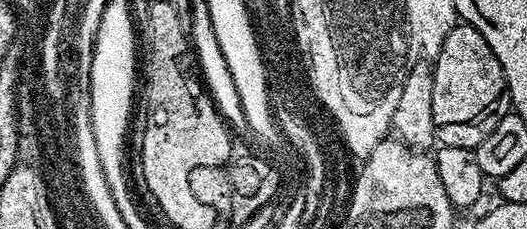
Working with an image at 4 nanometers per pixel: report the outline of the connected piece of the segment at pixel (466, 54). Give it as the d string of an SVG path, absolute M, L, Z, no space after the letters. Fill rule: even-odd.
M458 24L450 26L444 31L445 39L437 50L437 60L432 63L434 84L432 85L432 115L437 128L443 126L465 126L484 112L487 106L494 104L497 97L506 93L505 73L495 56L491 52L491 44L483 40L483 36L474 26Z

